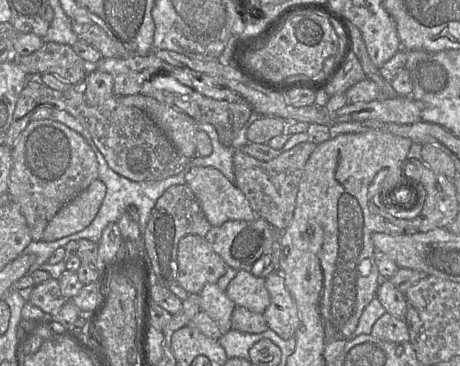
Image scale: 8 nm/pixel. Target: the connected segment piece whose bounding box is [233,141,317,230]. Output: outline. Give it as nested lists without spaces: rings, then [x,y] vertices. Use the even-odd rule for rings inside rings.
[[[310,141],[299,143],[288,151],[282,151],[270,161],[260,161],[242,150],[234,152],[235,185],[244,193],[253,211],[267,220],[275,229],[286,230],[291,224],[300,179],[316,145]]]

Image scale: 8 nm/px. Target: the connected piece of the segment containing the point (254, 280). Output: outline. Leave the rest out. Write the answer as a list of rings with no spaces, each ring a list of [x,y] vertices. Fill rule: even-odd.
[[[238,270],[225,292],[235,306],[244,307],[255,313],[263,314],[270,304],[265,278],[254,276],[245,270]]]

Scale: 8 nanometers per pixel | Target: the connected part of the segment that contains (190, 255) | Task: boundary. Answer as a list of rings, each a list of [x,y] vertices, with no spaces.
[[[186,235],[177,252],[177,283],[188,294],[199,294],[205,284],[217,283],[227,271],[227,264],[205,237]]]

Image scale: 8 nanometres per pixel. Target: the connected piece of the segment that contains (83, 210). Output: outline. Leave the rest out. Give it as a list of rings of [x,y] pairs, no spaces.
[[[99,180],[64,205],[50,220],[42,240],[51,242],[85,229],[97,215],[106,194],[106,185]]]

